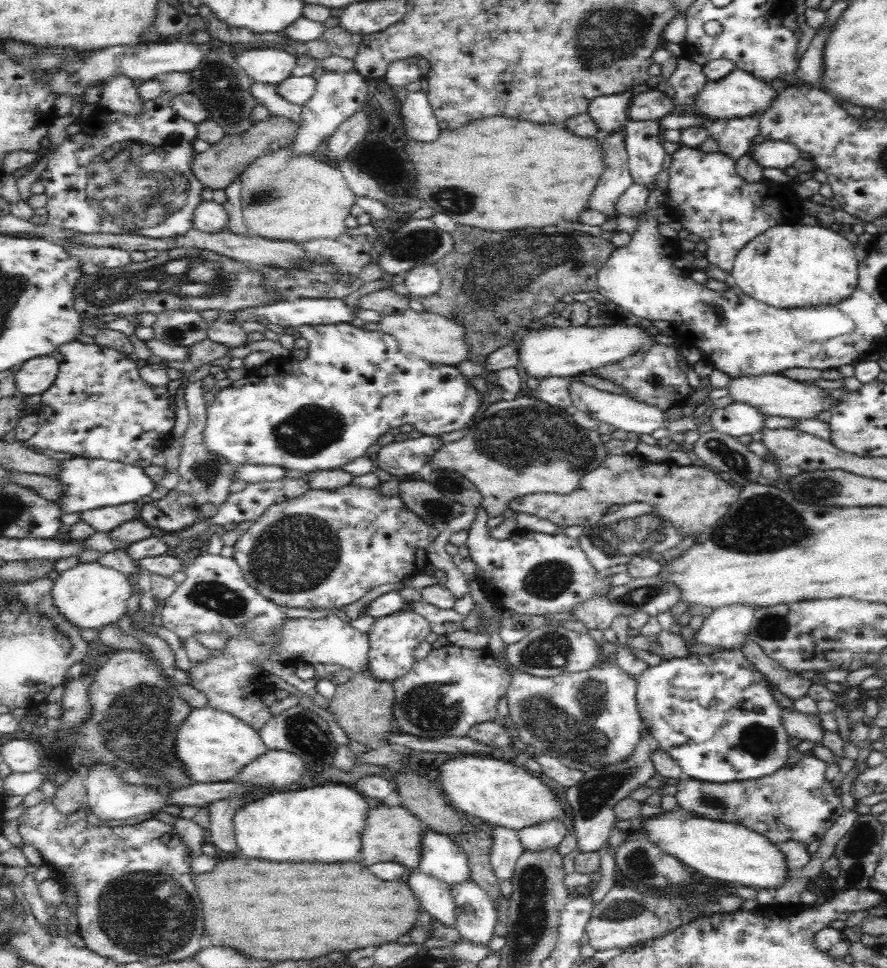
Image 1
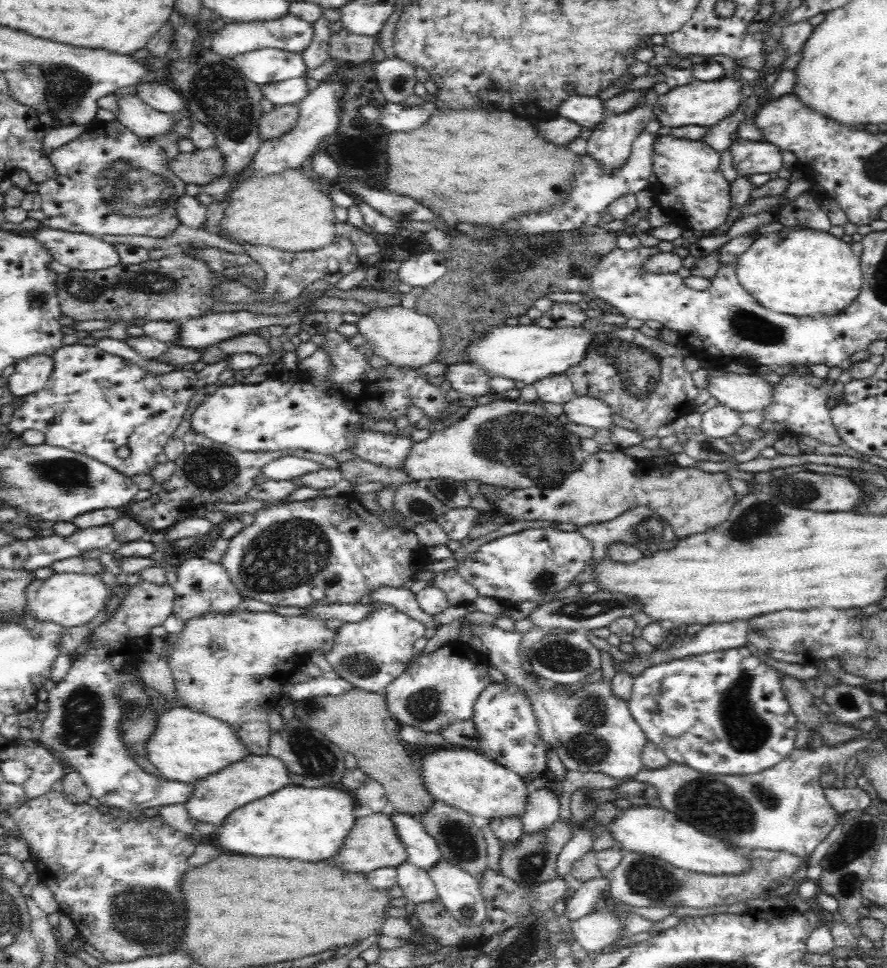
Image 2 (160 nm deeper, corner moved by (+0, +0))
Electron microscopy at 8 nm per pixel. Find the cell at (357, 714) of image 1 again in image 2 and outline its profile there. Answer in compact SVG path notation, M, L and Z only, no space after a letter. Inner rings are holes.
M355 687L355 689L337 696L322 695L296 700L294 701L293 713L294 719L302 721L302 724L311 729L317 729L318 732L324 733L328 741L338 745L340 750L352 754L357 759L357 768L364 771L368 778L376 780L384 788L395 812L403 812L417 818L418 814L426 812L426 808L432 806L432 802L435 800L426 791L421 772L411 764L406 751L404 751L404 743L399 735L400 724L388 712L385 695L381 693L367 693Z

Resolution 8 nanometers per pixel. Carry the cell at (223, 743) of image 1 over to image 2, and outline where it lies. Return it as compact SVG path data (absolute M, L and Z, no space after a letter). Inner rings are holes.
M170 707L160 714L157 728L145 745L146 758L165 780L194 785L198 780L221 771L229 764L237 763L249 754L249 749L238 740L233 729L206 713L184 707Z

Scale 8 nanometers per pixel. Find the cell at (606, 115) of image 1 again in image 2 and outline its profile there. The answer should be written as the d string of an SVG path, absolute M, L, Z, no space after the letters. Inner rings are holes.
M571 95L557 107L554 118L566 118L580 126L592 129L605 114L602 101L598 98Z

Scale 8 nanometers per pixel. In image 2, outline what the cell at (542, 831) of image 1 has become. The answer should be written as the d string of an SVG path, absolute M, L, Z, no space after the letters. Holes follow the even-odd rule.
M534 789L531 791L526 803L523 820L523 830L526 832L542 832L550 824L558 820L559 815L559 792L544 789Z

